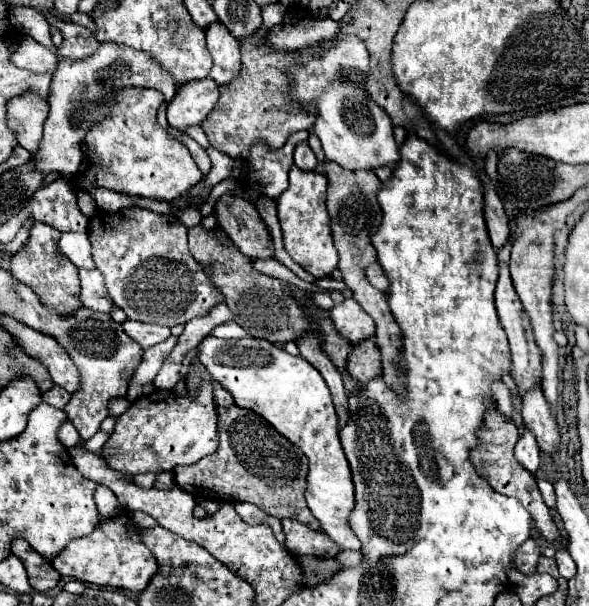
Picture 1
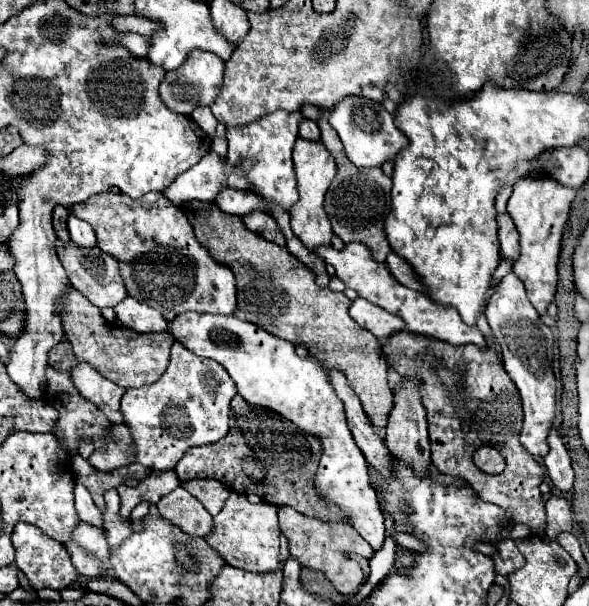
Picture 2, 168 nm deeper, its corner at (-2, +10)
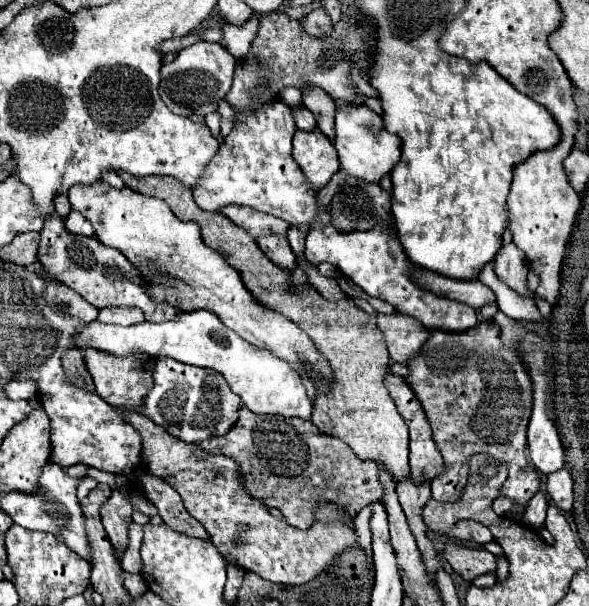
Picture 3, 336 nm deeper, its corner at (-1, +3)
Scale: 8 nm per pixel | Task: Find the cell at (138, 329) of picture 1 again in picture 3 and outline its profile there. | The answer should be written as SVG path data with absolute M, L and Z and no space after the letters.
M104 308L98 312L98 320L106 324L118 324L118 326L132 326L144 322L140 308Z

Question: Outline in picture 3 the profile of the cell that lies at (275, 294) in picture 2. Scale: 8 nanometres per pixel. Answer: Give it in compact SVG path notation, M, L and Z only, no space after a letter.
M118 172L128 188L162 198L176 218L192 220L200 224L202 240L212 250L220 252L226 262L240 272L244 286L250 294L266 308L280 312L302 332L310 336L316 350L328 360L332 370L332 380L322 380L316 372L308 372L314 388L316 400L312 410L312 422L320 432L342 438L360 460L376 460L382 462L394 480L402 480L410 474L408 468L408 428L402 416L396 410L394 400L390 398L384 386L384 374L390 362L386 344L382 340L382 332L376 328L374 316L362 312L354 306L350 298L328 302L324 300L308 282L292 288L292 270L276 266L254 242L254 238L240 226L236 226L230 218L220 212L206 212L194 204L192 190L178 180L170 180L170 176L148 176L142 180L134 180L132 176Z

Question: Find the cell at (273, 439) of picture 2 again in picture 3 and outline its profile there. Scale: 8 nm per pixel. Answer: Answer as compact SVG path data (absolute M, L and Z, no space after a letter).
M248 408L238 410L238 422L230 432L222 438L208 438L200 444L206 454L222 454L232 458L240 466L242 486L244 490L260 500L268 508L276 508L282 512L284 520L296 528L310 528L314 524L314 508L318 504L336 504L338 508L346 510L348 522L352 522L364 506L368 506L372 500L380 500L382 496L382 484L378 480L378 466L370 460L358 460L352 452L352 448L336 438L322 434L310 420L300 418L282 418L282 416L258 416L252 414Z

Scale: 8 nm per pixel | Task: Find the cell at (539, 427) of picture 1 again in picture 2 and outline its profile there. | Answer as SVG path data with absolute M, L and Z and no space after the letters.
M557 429L551 431L549 435L549 447L551 451L547 453L545 457L545 467L547 467L547 473L553 481L553 485L567 493L573 489L573 469L571 469L571 459L569 459L569 453L557 433Z

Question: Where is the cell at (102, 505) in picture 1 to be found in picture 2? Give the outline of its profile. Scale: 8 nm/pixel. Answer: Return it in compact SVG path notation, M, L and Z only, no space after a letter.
M109 489L105 493L105 501L107 501L107 509L103 513L103 531L109 549L117 549L117 545L121 545L123 539L131 537L135 531L131 522L119 515L119 495L115 489Z

